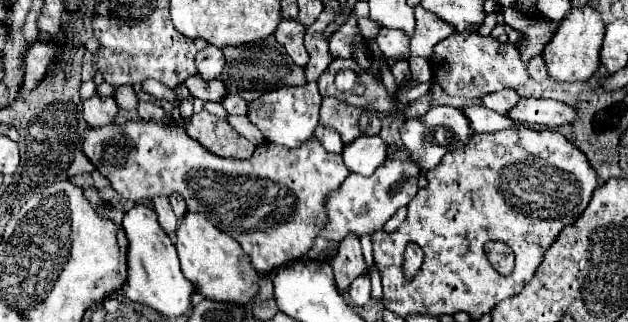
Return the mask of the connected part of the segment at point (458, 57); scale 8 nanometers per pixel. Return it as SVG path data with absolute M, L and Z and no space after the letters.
M454 32L438 48L434 48L434 76L444 92L462 98L482 98L490 92L504 88L520 88L528 76L528 62L522 60L522 52L512 42L500 42L492 36L482 36L476 32Z

